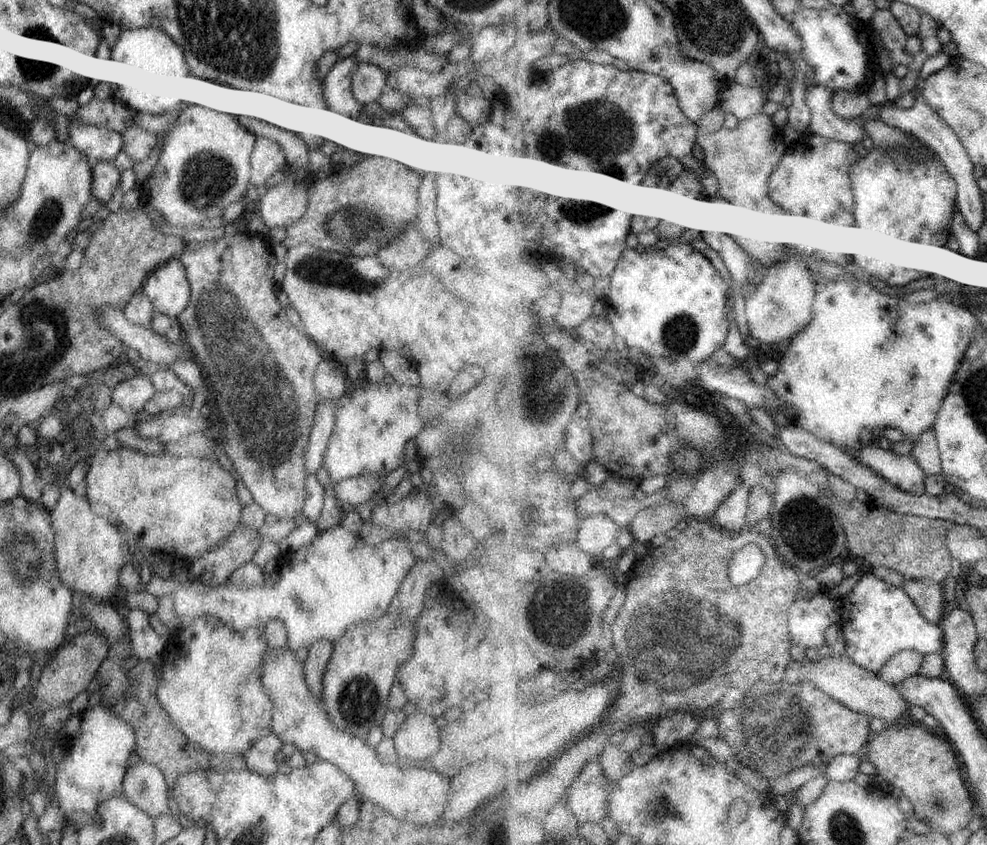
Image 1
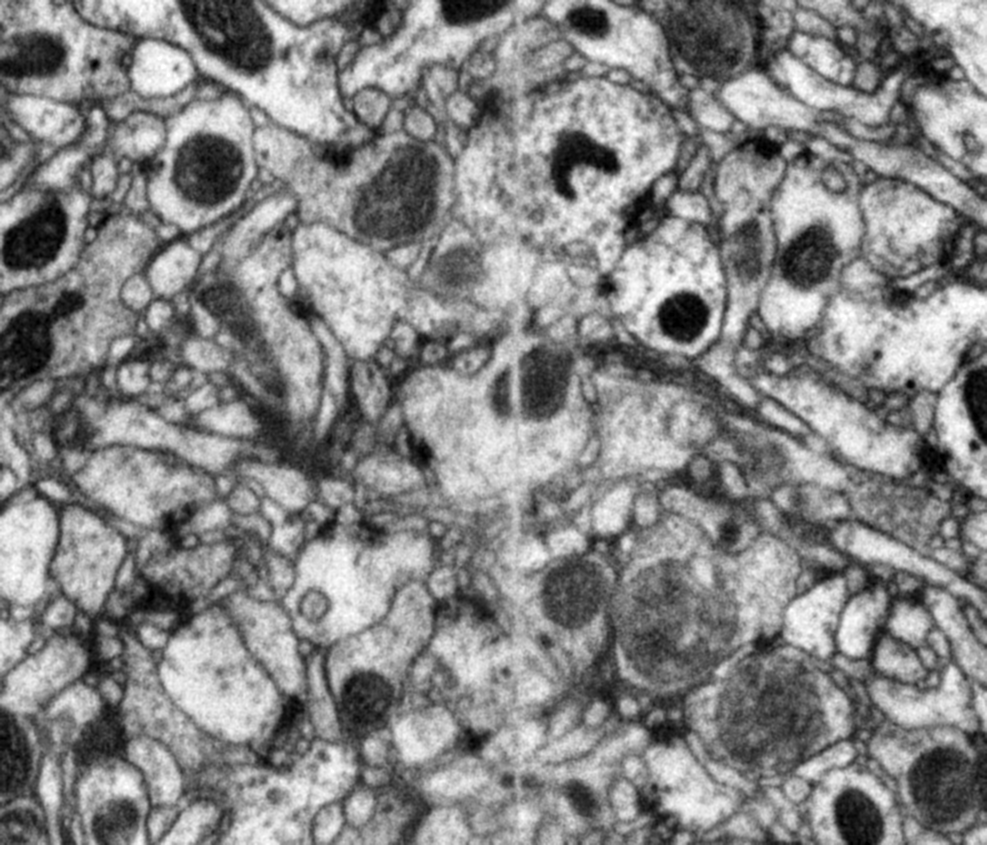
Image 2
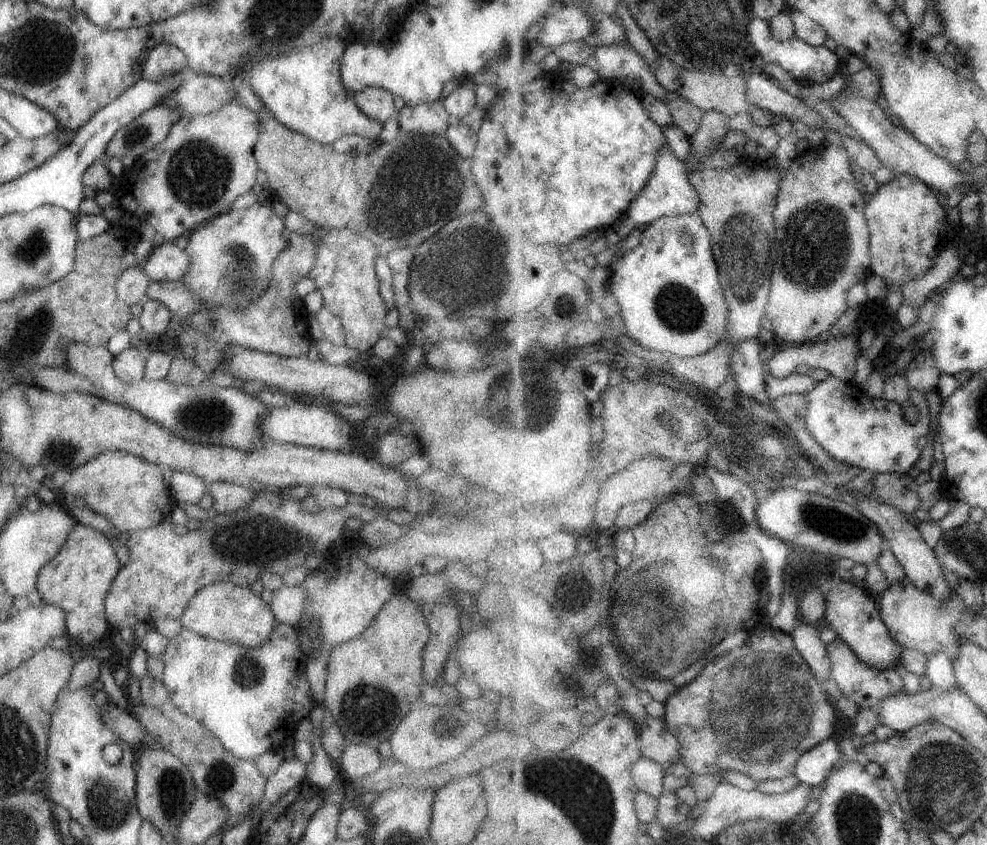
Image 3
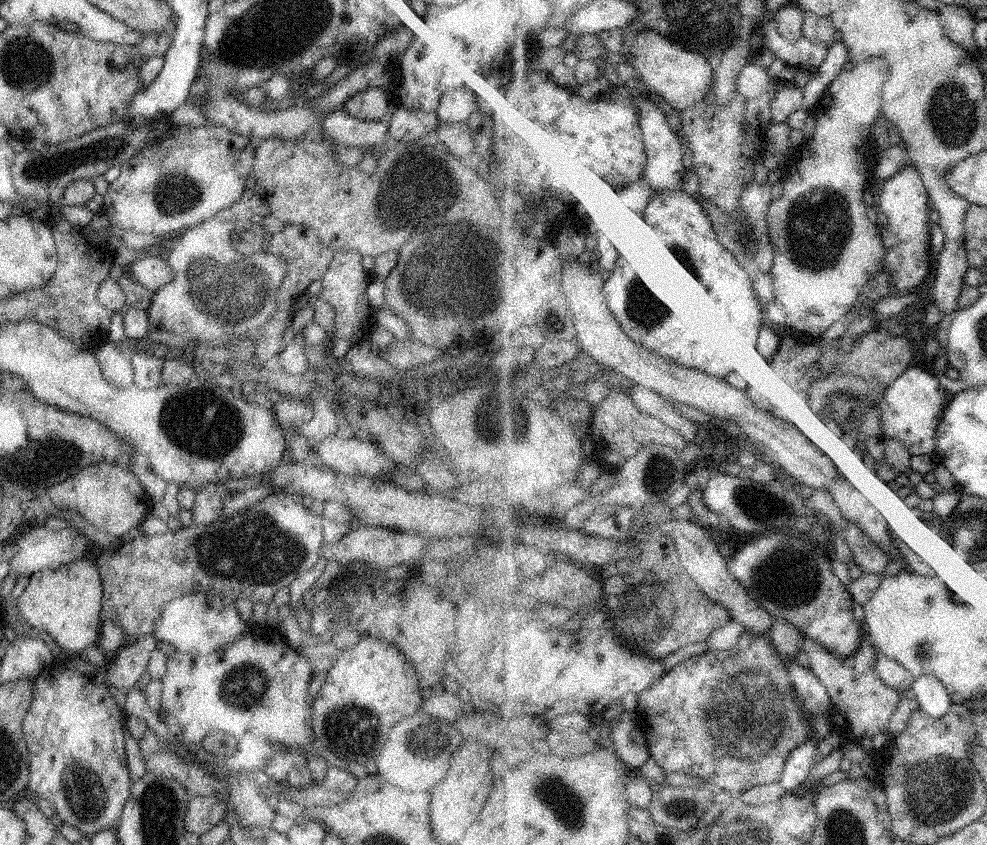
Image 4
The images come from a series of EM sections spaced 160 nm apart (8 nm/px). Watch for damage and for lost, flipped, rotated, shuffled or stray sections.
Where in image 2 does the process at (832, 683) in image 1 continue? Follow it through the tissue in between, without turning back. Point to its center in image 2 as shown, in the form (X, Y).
(951, 704)

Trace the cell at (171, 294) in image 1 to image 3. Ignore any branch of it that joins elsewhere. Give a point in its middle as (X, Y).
(167, 263)

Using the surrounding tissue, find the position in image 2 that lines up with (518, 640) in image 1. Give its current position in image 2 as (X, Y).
(521, 628)

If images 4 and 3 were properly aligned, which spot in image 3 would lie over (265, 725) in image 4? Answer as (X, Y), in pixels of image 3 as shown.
(278, 712)

